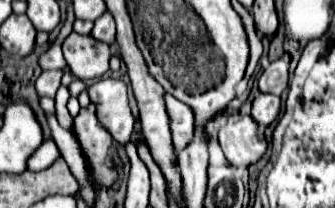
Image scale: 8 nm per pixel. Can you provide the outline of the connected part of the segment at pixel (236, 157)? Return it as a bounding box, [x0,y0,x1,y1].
[219,114,267,166]

